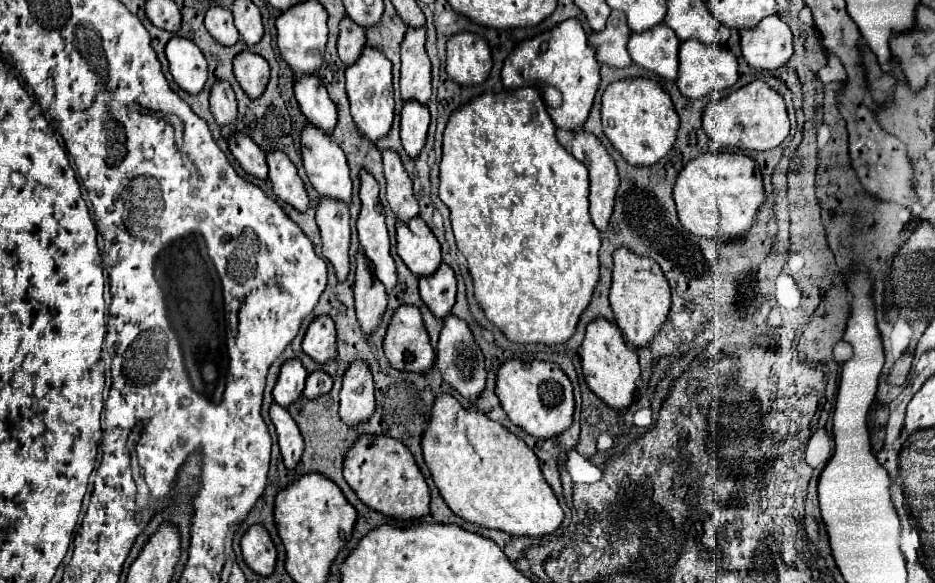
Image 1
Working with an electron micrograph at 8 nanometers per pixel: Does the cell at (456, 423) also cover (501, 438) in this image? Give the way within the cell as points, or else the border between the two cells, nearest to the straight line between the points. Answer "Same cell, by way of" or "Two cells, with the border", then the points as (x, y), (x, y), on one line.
Same cell, by way of (481, 429)

